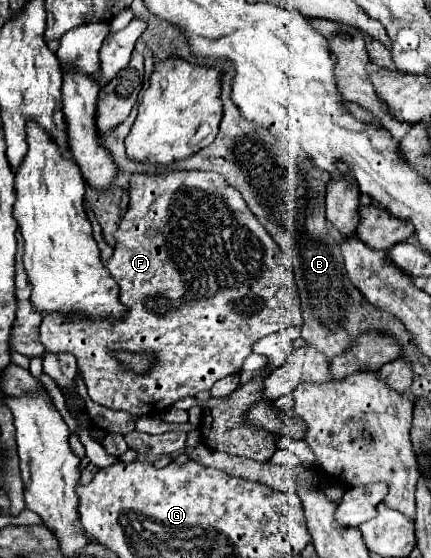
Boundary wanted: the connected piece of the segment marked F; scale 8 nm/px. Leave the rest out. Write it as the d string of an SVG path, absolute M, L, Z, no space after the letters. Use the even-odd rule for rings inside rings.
M193 170L193 172L169 172L165 176L141 176L135 174L131 178L131 200L129 206L125 210L125 216L121 220L121 226L115 234L115 250L113 256L107 260L107 270L111 272L111 276L115 278L115 282L121 288L119 298L123 300L123 304L129 308L127 316L123 322L95 322L95 324L87 324L87 322L67 322L63 320L63 316L43 316L41 322L41 342L47 348L47 352L53 354L73 354L77 358L77 366L79 366L79 374L87 386L89 398L101 406L107 406L111 410L125 410L129 414L139 416L139 412L159 412L165 410L169 406L173 406L177 400L185 398L185 396L195 396L203 390L211 390L211 386L227 376L239 374L243 372L243 362L245 358L253 352L253 344L257 340L261 340L267 334L279 332L287 326L301 326L301 302L299 302L299 292L297 292L297 284L293 278L293 272L287 270L281 262L281 250L275 244L275 240L269 236L269 232L259 224L259 220L255 218L255 214L247 208L245 200L241 198L241 194L229 186L223 176L215 174L215 172L201 172L201 170ZM123 350L129 352L143 352L153 356L153 366L149 368L147 374L135 374L133 370L129 370L127 366L123 366L123 362L115 356Z

